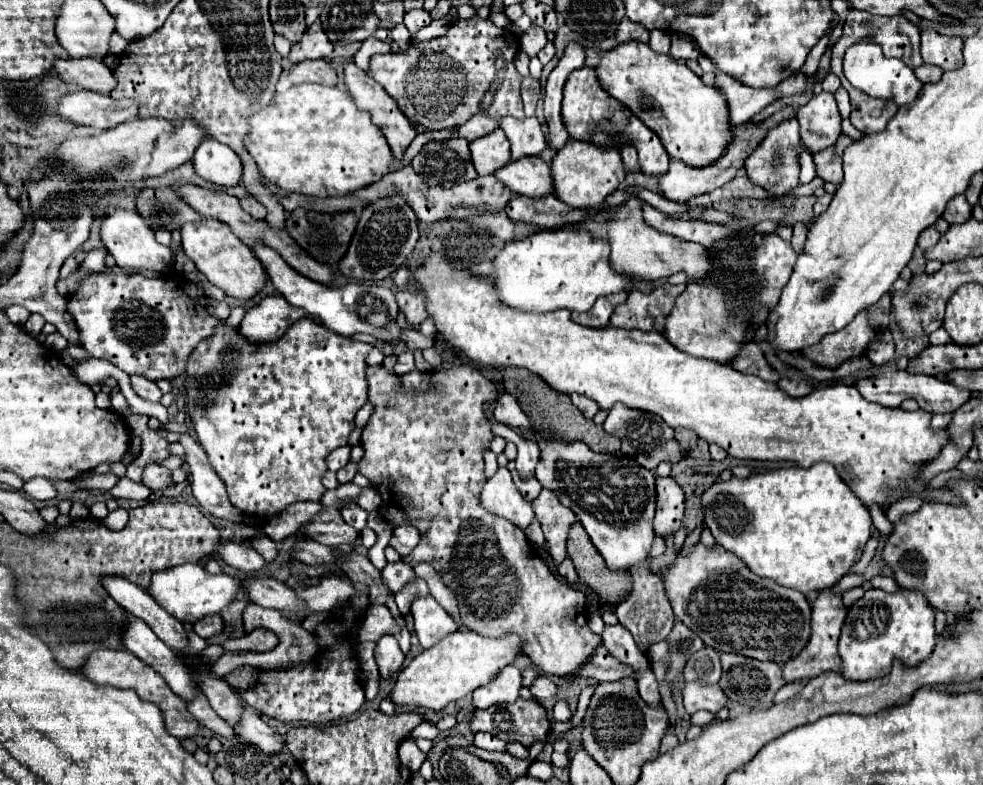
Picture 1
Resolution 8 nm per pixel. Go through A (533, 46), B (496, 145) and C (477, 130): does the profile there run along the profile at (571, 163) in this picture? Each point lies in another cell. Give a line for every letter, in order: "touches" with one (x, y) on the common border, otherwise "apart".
A: apart
B: apart
C: apart

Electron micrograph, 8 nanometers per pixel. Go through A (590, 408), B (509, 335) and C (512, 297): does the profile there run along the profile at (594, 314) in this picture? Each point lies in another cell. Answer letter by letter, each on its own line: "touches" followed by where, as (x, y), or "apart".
A: apart
B: touches (585, 325)
C: touches (596, 299)

